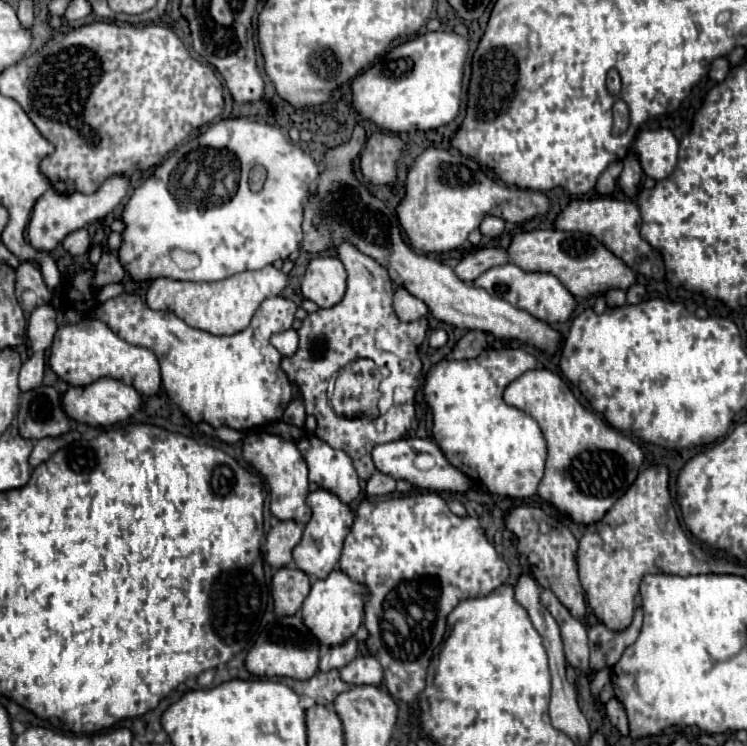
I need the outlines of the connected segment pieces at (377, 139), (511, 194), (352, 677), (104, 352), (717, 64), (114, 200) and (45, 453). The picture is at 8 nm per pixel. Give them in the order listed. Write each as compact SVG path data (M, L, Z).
M374 133L360 157L362 175L374 185L390 185L396 179L396 161L406 143L390 133Z
M430 147L422 151L408 169L406 193L396 207L396 213L416 251L446 253L458 249L486 215L498 215L504 221L522 223L546 213L548 207L550 201L544 193L496 183L474 159Z
M372 655L356 657L344 669L340 669L342 681L350 685L376 685L378 687L382 683L382 675L384 675L382 665Z
M92 317L76 325L58 327L48 363L60 379L74 387L84 387L102 377L112 377L130 385L136 379L136 389L142 391L142 395L156 395L160 389L160 367L156 355L150 349L126 343L114 331L110 331L106 323Z
M718 57L718 59L714 59L712 63L710 63L710 69L708 69L708 77L712 79L712 81L724 81L724 77L728 75L728 69L730 69L730 65L728 65L728 61L724 59L724 57Z
M112 175L108 177L98 191L90 193L90 195L82 195L82 193L74 193L74 195L58 195L52 187L36 201L36 213L32 211L32 219L28 225L28 243L36 249L36 251L52 251L68 233L82 229L84 225L104 219L128 193L130 189L130 177L128 175Z
M46 437L46 439L36 441L36 445L34 445L32 453L30 453L30 459L28 459L30 467L36 467L38 463L44 463L46 459L50 459L50 455L54 451L58 451L58 447L60 447L60 443L54 437Z

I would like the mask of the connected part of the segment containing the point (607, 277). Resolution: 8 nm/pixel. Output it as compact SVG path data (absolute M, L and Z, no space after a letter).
M558 229L526 231L512 237L508 245L508 261L522 267L522 271L552 273L562 279L562 285L574 297L586 297L592 293L606 293L610 289L628 289L634 283L634 271L626 267L614 253L610 253L598 239L586 233L570 233Z

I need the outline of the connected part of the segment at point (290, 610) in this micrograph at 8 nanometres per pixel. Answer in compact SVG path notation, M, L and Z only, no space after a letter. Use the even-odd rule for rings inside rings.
M282 567L272 577L272 599L276 615L294 615L310 591L310 577L296 567Z

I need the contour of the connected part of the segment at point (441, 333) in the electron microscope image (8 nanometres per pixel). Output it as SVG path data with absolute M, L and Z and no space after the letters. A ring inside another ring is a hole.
M434 329L430 335L428 335L428 345L434 347L434 349L440 349L448 343L448 335L444 329Z

